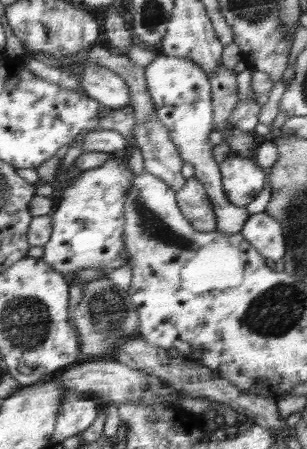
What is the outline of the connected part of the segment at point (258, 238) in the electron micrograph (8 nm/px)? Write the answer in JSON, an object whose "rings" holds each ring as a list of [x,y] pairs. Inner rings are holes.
{"rings":[[[265,211],[250,215],[240,234],[272,261],[283,259],[287,253],[283,225]]]}

